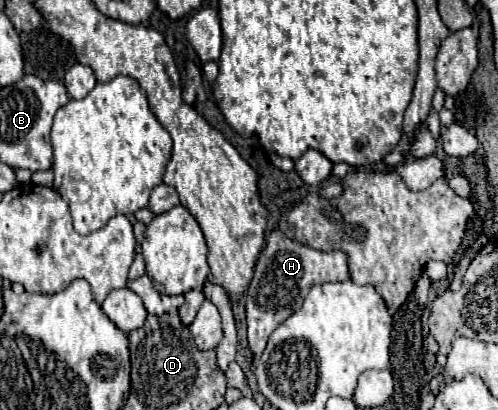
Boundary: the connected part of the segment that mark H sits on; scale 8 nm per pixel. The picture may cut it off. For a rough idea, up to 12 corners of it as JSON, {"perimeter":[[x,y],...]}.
{"perimeter":[[273,229],[245,295],[261,355],[315,283],[349,279],[343,251]]}

